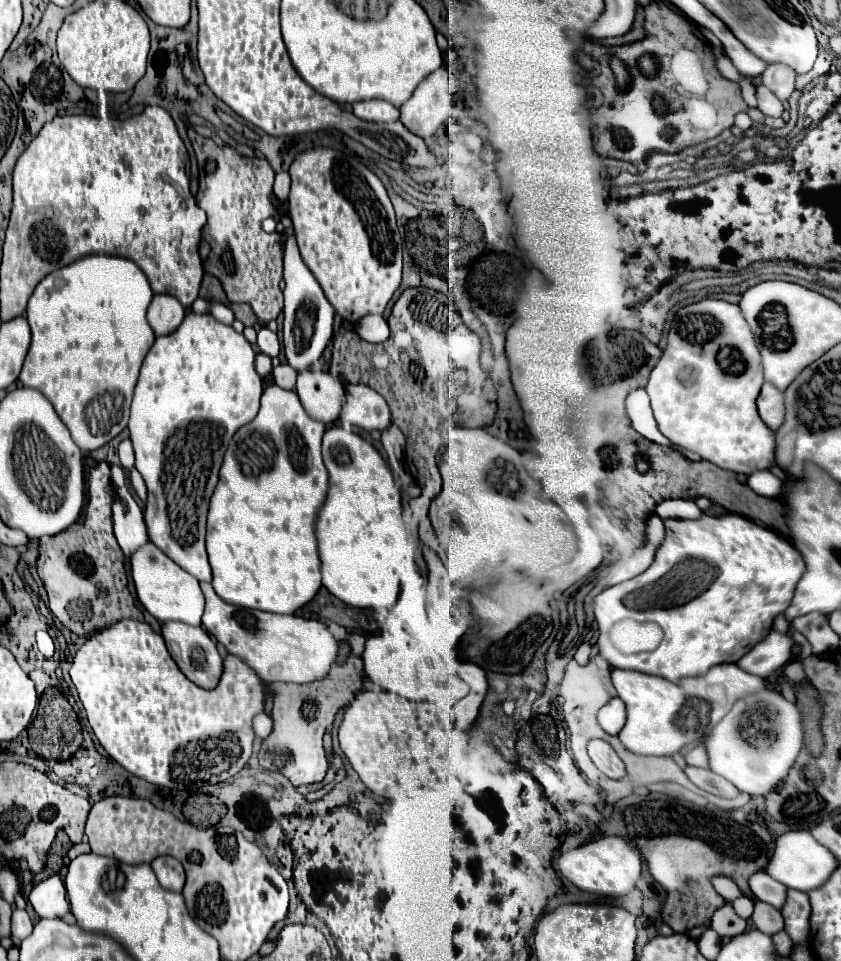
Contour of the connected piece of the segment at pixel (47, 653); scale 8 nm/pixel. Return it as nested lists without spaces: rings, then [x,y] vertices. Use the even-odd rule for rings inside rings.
[[[38,631],[36,633],[36,643],[38,643],[38,649],[40,649],[40,653],[44,657],[52,657],[54,655],[54,641],[48,635],[48,631]]]

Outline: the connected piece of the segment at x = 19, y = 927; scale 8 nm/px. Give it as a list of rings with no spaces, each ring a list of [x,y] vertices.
[[[16,911],[16,913],[12,913],[12,939],[14,939],[14,943],[18,945],[24,937],[28,937],[30,935],[30,927],[32,923],[28,921],[28,913],[20,913],[20,911]]]

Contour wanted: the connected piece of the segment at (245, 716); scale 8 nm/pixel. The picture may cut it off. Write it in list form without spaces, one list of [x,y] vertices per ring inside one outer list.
[[[124,619],[124,621],[118,621],[102,631],[98,631],[96,635],[88,637],[86,643],[76,651],[74,655],[74,661],[72,661],[72,667],[70,667],[70,677],[72,677],[72,683],[76,685],[78,689],[78,697],[86,709],[86,715],[88,715],[88,723],[94,731],[94,735],[98,737],[100,745],[106,749],[106,753],[118,761],[126,771],[130,771],[132,775],[136,777],[142,777],[154,785],[160,785],[160,787],[168,787],[168,789],[196,789],[196,787],[202,787],[206,783],[214,785],[214,783],[220,783],[220,781],[226,781],[230,779],[232,775],[236,775],[250,759],[252,755],[252,741],[254,741],[254,729],[252,729],[252,717],[256,713],[260,713],[264,709],[264,689],[262,689],[262,681],[260,677],[244,663],[240,661],[238,657],[232,657],[228,655],[224,659],[224,673],[222,673],[222,679],[218,683],[216,689],[212,691],[206,691],[206,689],[200,689],[196,687],[192,681],[188,681],[184,677],[184,673],[178,669],[178,665],[174,663],[174,659],[170,657],[170,653],[166,651],[166,645],[164,645],[164,639],[160,633],[156,633],[148,623],[142,623],[142,621],[130,621],[130,619]]]

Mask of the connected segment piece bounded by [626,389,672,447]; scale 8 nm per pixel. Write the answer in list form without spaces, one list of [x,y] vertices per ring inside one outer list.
[[[634,389],[634,391],[630,391],[630,395],[626,397],[626,413],[628,413],[628,419],[630,419],[632,427],[642,437],[646,437],[646,439],[650,439],[654,443],[672,447],[672,443],[660,433],[660,429],[656,425],[656,419],[652,415],[650,399],[648,399],[646,389]]]

